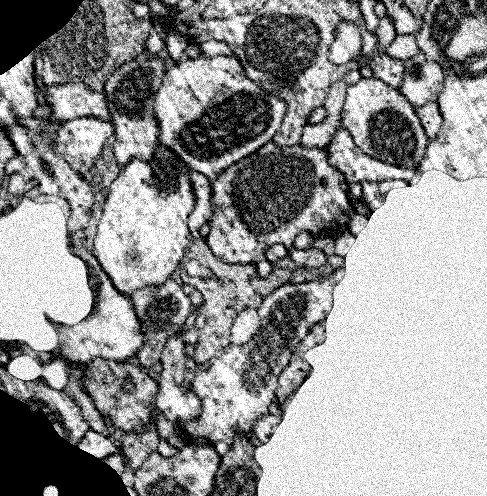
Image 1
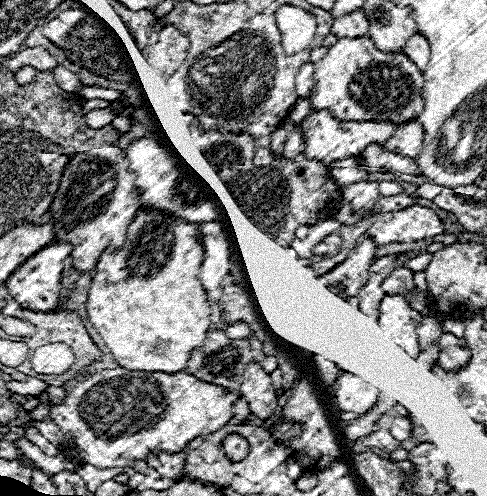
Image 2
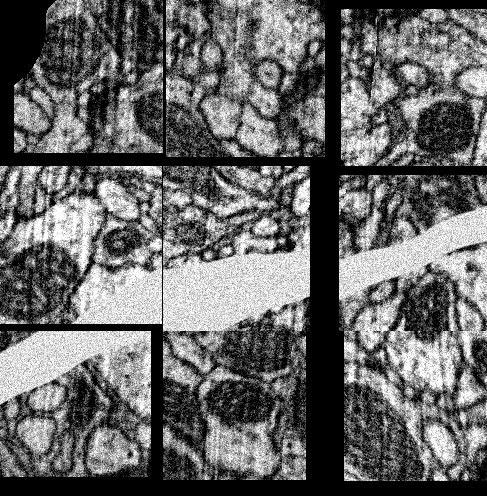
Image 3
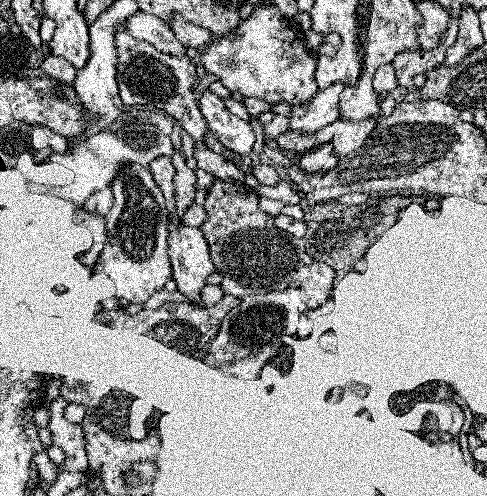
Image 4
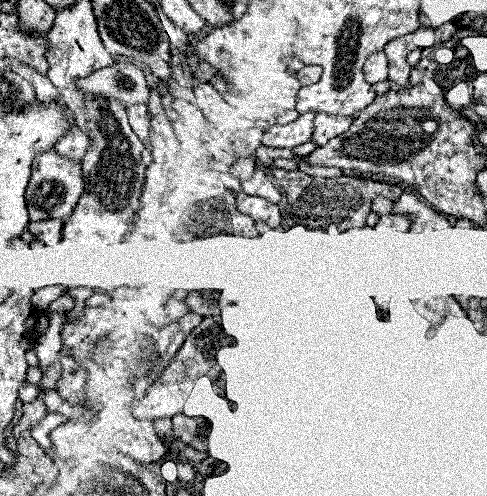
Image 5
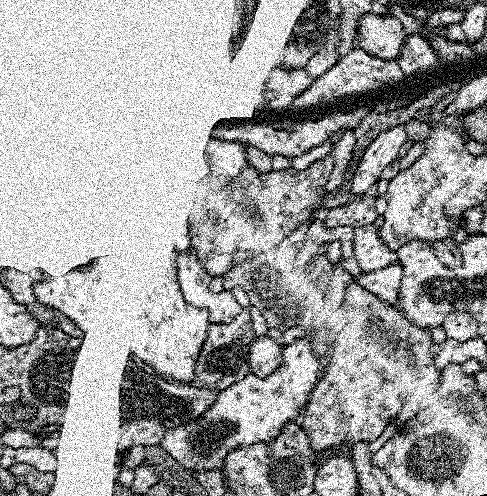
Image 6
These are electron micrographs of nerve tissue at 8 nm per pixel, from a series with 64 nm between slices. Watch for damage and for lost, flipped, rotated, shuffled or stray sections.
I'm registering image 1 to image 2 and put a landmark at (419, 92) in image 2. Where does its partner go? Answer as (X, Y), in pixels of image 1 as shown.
(418, 160)

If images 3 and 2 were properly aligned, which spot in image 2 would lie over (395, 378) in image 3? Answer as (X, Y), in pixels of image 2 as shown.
(299, 85)

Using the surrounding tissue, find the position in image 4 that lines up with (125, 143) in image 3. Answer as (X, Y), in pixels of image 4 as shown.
(455, 172)

